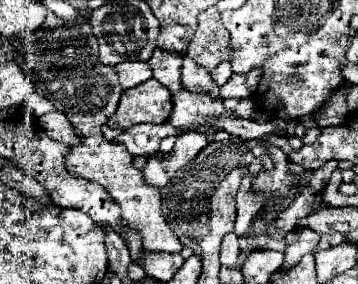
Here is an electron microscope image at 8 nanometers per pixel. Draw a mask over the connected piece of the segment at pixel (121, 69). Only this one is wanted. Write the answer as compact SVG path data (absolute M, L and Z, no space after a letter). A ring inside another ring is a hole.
M124 61L124 63L118 63L114 65L118 77L120 77L120 85L122 89L130 89L130 87L136 87L144 81L148 81L152 77L152 69L148 63L142 63L142 61Z

